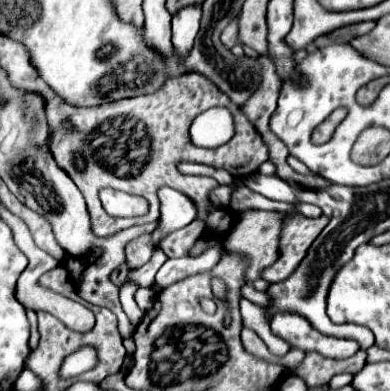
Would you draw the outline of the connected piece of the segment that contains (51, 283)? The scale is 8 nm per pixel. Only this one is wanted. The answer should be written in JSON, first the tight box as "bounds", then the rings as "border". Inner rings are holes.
{"bounds":[39,268,81,302],"border":[[[55,268],[55,270],[47,272],[45,276],[39,278],[39,284],[41,284],[43,288],[49,288],[49,290],[57,292],[57,294],[63,292],[63,296],[67,296],[67,298],[71,298],[71,300],[75,300],[75,302],[81,302],[79,294],[77,294],[77,290],[75,290],[77,286],[73,284],[69,272],[63,270],[63,268]]]}

